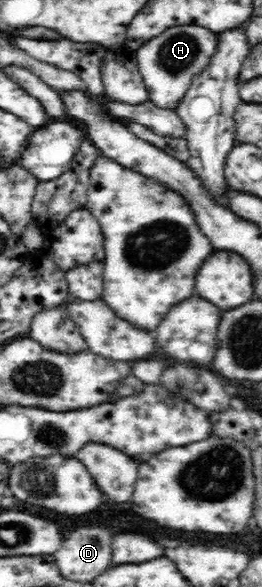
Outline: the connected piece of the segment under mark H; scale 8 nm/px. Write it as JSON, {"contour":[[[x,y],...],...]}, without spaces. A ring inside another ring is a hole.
{"contour":[[[197,25],[172,26],[155,38],[147,40],[136,52],[137,64],[149,91],[150,101],[162,109],[174,109],[189,85],[216,54],[219,35]]]}

